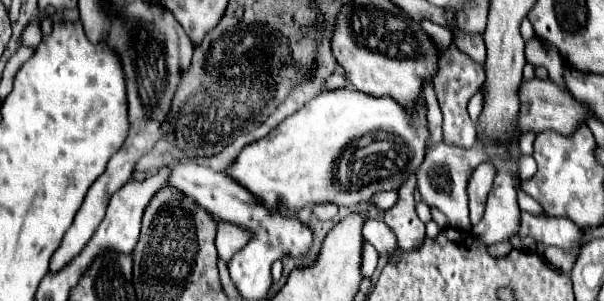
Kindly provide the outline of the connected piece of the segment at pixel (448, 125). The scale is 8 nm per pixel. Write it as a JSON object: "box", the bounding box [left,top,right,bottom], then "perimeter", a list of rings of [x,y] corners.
{"box":[433,45,485,147],"perimeter":[[[451,45],[439,59],[439,69],[433,77],[435,93],[439,99],[439,107],[443,113],[443,143],[453,145],[453,147],[473,147],[477,137],[475,137],[475,123],[467,115],[467,103],[469,99],[481,89],[485,81],[485,67],[473,61],[469,55],[461,53],[455,45]]]}

